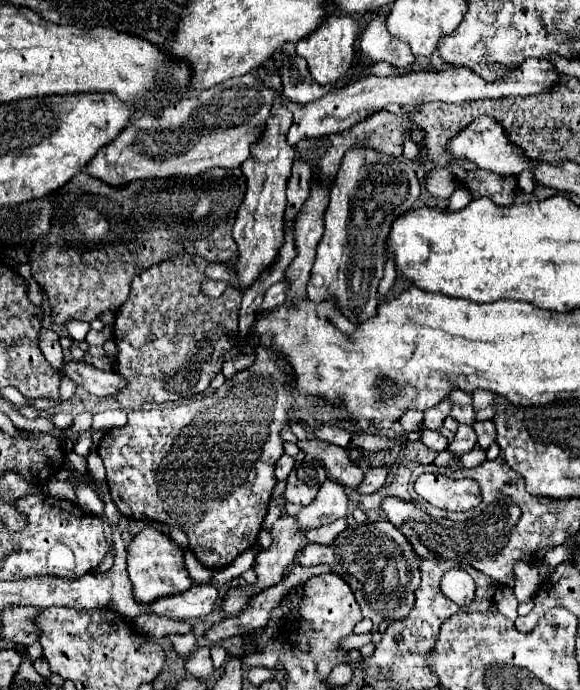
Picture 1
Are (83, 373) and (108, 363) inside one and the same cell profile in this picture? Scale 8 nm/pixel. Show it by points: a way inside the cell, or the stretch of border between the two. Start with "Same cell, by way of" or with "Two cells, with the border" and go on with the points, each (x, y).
Two cells, with the border (83, 360), (84, 362), (87, 362), (88, 364), (91, 364), (92, 366), (99, 368), (100, 370), (107, 370), (108, 372), (115, 370)

